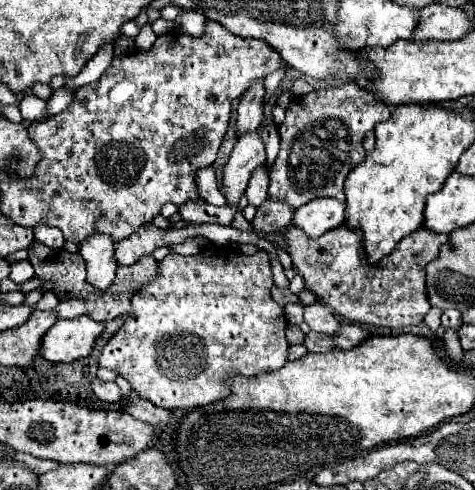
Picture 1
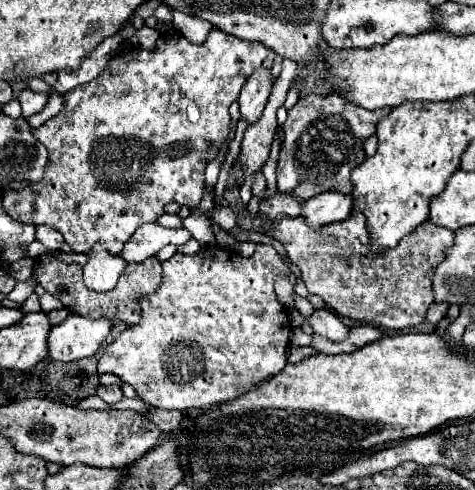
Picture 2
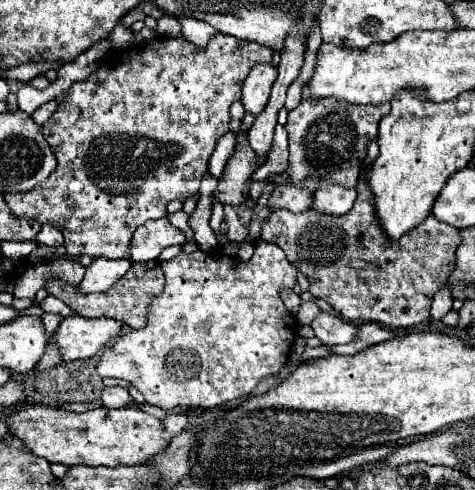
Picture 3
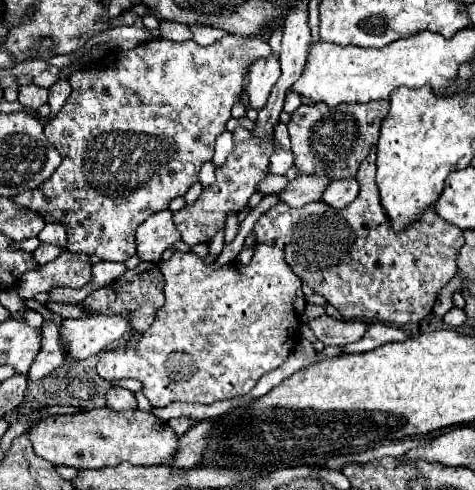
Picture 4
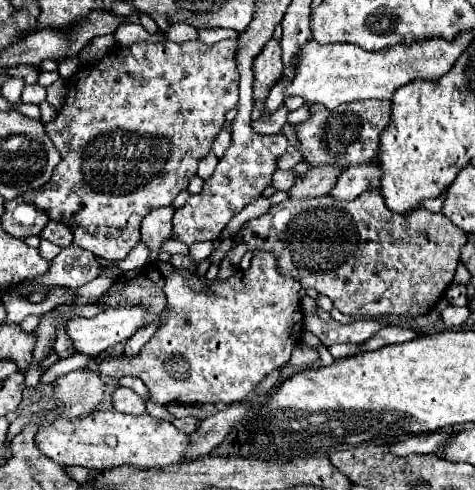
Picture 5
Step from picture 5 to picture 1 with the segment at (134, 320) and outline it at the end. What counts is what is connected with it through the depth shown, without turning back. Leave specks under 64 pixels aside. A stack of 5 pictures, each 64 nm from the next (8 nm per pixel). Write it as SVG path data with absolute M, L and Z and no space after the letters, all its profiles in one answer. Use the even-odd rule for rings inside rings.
M80 316L74 320L58 320L42 338L40 342L40 356L46 358L48 362L74 362L78 358L84 358L92 352L94 348L94 340L102 334L104 330L104 322L94 322L88 316Z

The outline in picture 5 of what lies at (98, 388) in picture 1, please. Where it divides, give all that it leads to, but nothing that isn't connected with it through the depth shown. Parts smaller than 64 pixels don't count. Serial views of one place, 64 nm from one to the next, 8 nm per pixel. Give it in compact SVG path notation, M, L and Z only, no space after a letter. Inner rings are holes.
M118 388L114 394L112 394L112 404L118 412L126 412L126 414L144 414L146 412L146 406L144 406L144 400L132 392L130 388Z

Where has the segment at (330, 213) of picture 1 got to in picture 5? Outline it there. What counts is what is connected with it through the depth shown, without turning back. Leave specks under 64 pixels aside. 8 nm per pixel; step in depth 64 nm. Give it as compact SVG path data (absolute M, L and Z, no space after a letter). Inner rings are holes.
M362 164L362 166L352 166L344 170L338 176L336 186L328 192L334 200L354 200L362 192L378 188L380 184L380 166L376 164Z

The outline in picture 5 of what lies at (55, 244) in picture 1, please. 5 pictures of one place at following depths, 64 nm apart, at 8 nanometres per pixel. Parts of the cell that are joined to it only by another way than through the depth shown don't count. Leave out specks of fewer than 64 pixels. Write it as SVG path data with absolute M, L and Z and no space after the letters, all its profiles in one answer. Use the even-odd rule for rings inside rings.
M50 220L50 222L44 226L44 230L40 232L40 238L50 240L52 244L56 244L56 246L60 246L60 248L72 244L72 232L68 230L68 226L64 226L64 224L60 224L60 222L54 222L54 220Z

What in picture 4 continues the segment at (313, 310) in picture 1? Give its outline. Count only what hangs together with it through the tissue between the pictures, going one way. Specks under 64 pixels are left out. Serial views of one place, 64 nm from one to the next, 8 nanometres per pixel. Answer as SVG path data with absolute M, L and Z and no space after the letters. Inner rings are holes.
M320 316L320 318L314 318L308 322L308 326L312 328L312 332L316 334L316 338L320 342L324 342L326 346L344 346L344 344L350 344L350 342L356 342L364 336L366 332L366 322L360 322L360 320L336 320L336 318L330 318L330 316Z

